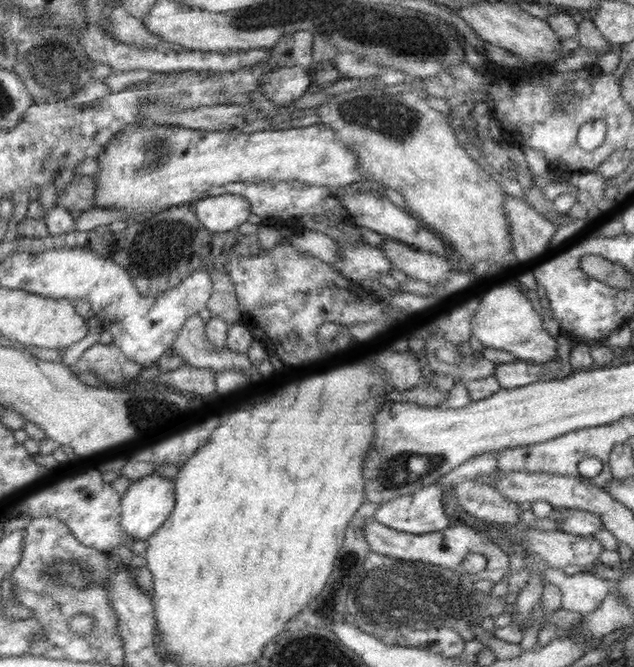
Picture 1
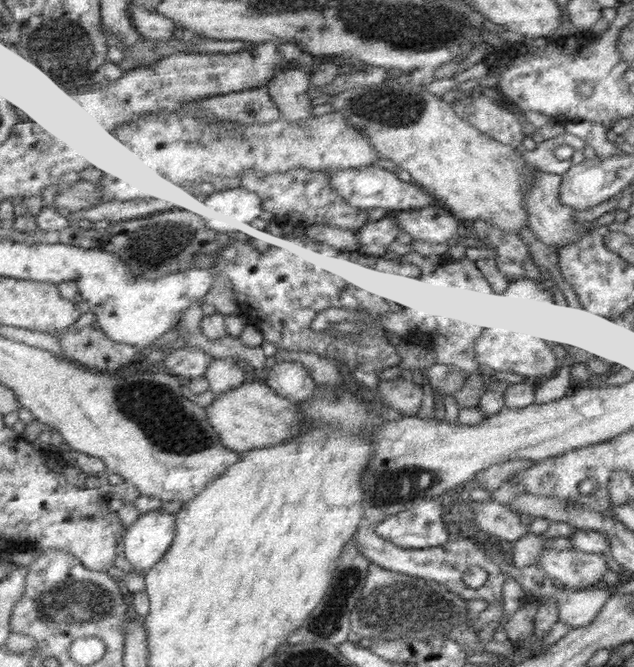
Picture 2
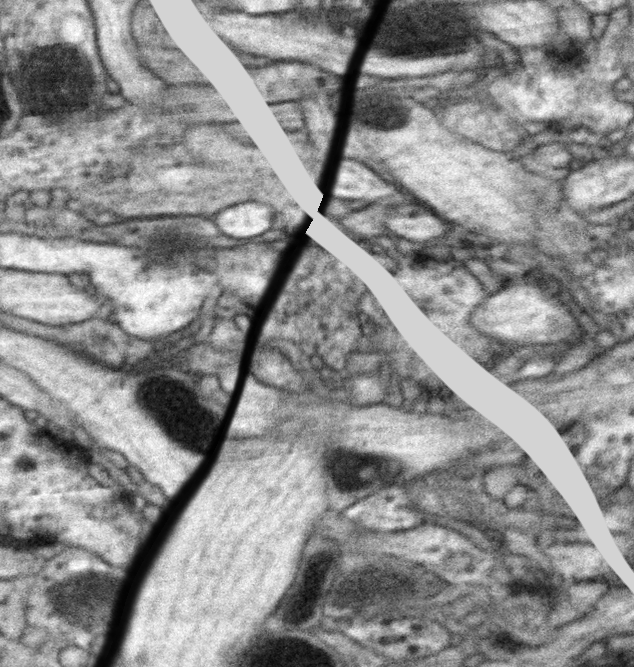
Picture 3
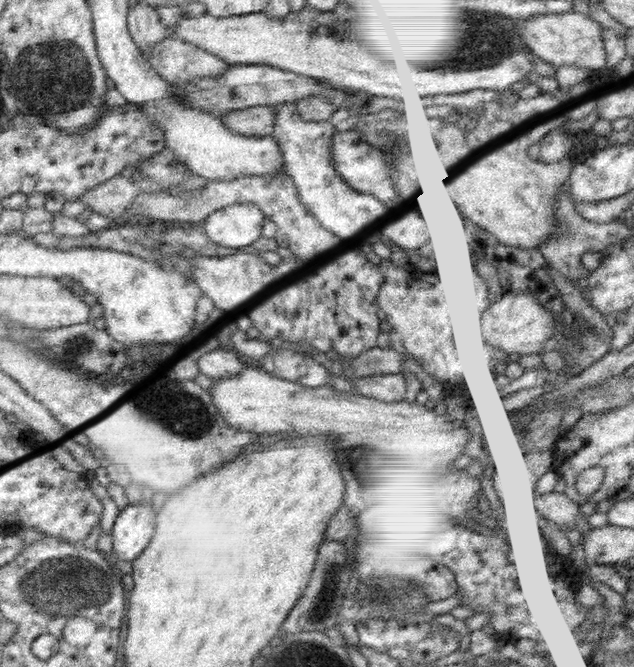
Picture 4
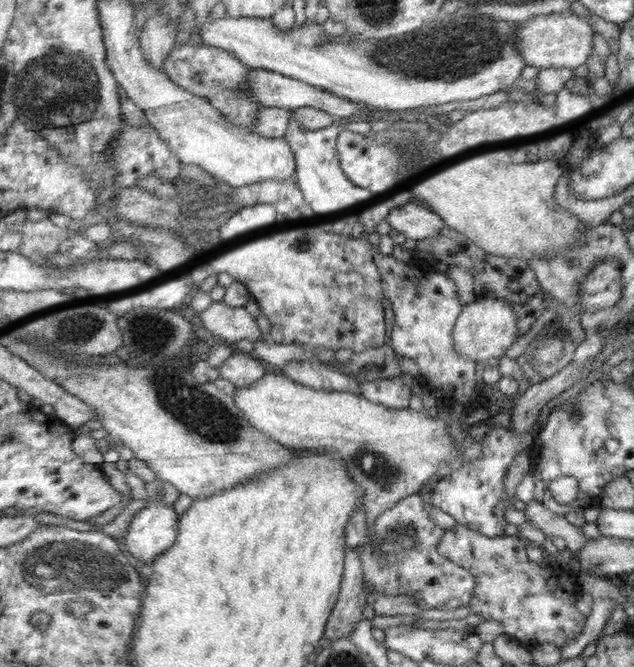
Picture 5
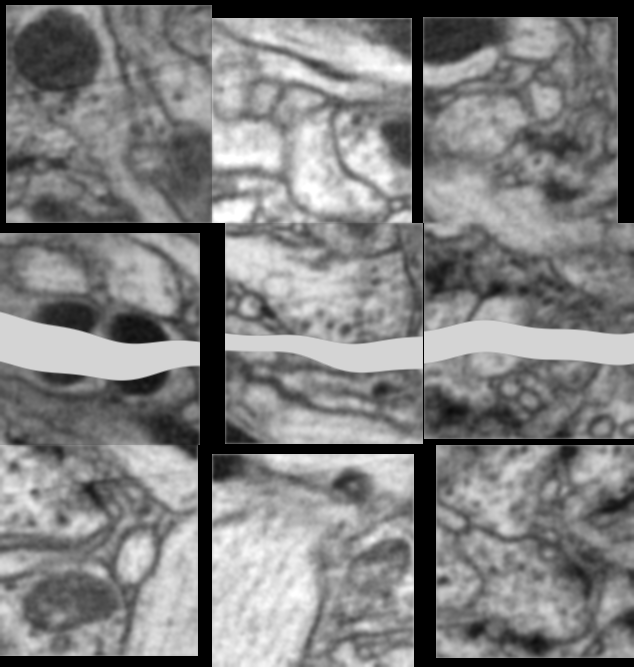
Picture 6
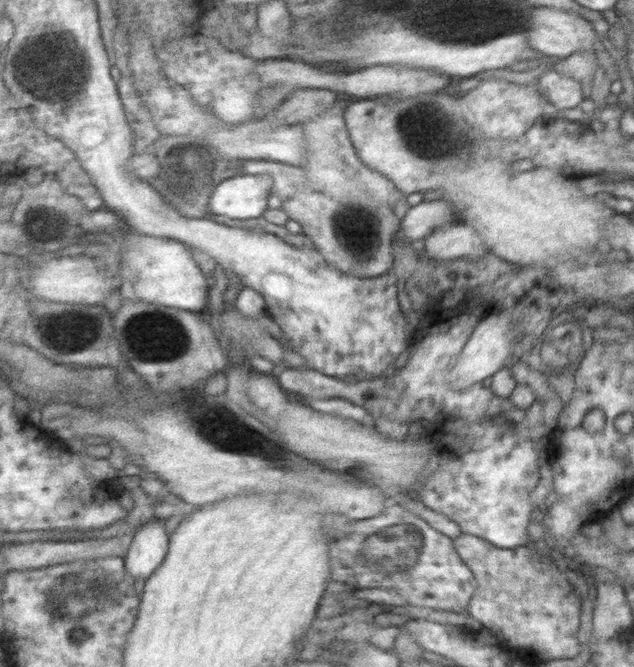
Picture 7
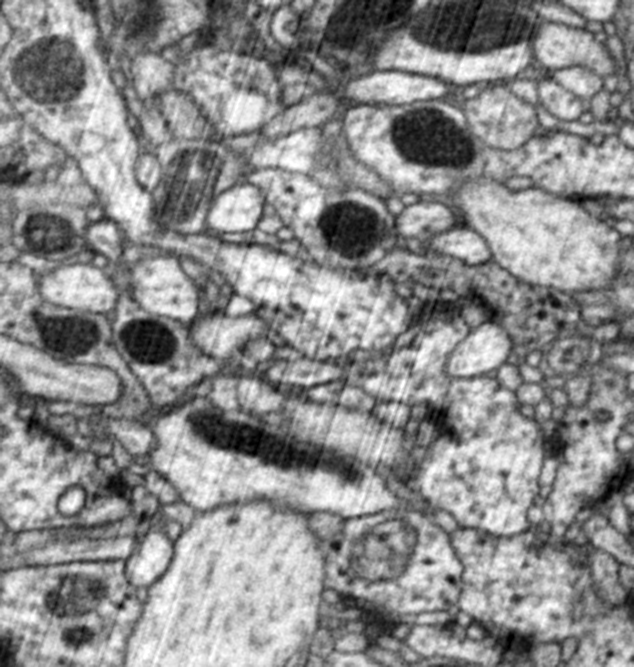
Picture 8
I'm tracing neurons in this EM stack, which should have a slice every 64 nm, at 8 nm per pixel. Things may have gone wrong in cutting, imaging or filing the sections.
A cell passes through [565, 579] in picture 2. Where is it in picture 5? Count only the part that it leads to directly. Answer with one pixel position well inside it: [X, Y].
[603, 557]

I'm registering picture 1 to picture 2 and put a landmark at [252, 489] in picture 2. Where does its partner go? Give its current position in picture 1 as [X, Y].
[248, 457]

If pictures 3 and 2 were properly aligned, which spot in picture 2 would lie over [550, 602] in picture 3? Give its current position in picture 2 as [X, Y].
[557, 611]

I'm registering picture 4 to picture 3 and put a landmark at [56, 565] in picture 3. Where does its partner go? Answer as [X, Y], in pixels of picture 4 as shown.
[26, 552]

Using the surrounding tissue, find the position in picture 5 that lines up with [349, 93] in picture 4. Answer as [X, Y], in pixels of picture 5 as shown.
[344, 102]

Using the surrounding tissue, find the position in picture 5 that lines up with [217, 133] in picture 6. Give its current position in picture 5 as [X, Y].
[238, 153]

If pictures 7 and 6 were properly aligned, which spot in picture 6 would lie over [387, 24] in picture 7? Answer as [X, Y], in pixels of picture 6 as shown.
[374, 35]

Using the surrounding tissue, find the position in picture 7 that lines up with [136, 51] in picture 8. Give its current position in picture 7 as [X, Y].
[132, 48]

